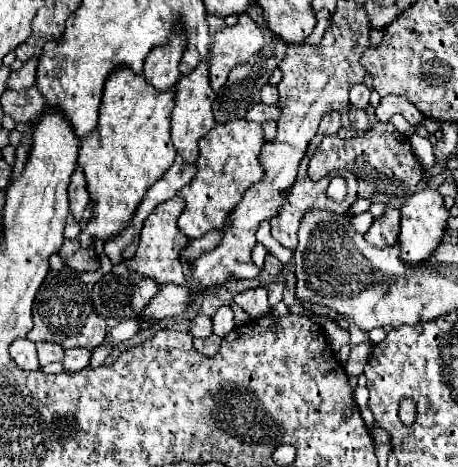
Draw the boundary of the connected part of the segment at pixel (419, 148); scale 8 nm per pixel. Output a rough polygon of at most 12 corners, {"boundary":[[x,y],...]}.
{"boundary":[[411,137],[415,157],[429,171],[435,165],[431,141]]}

